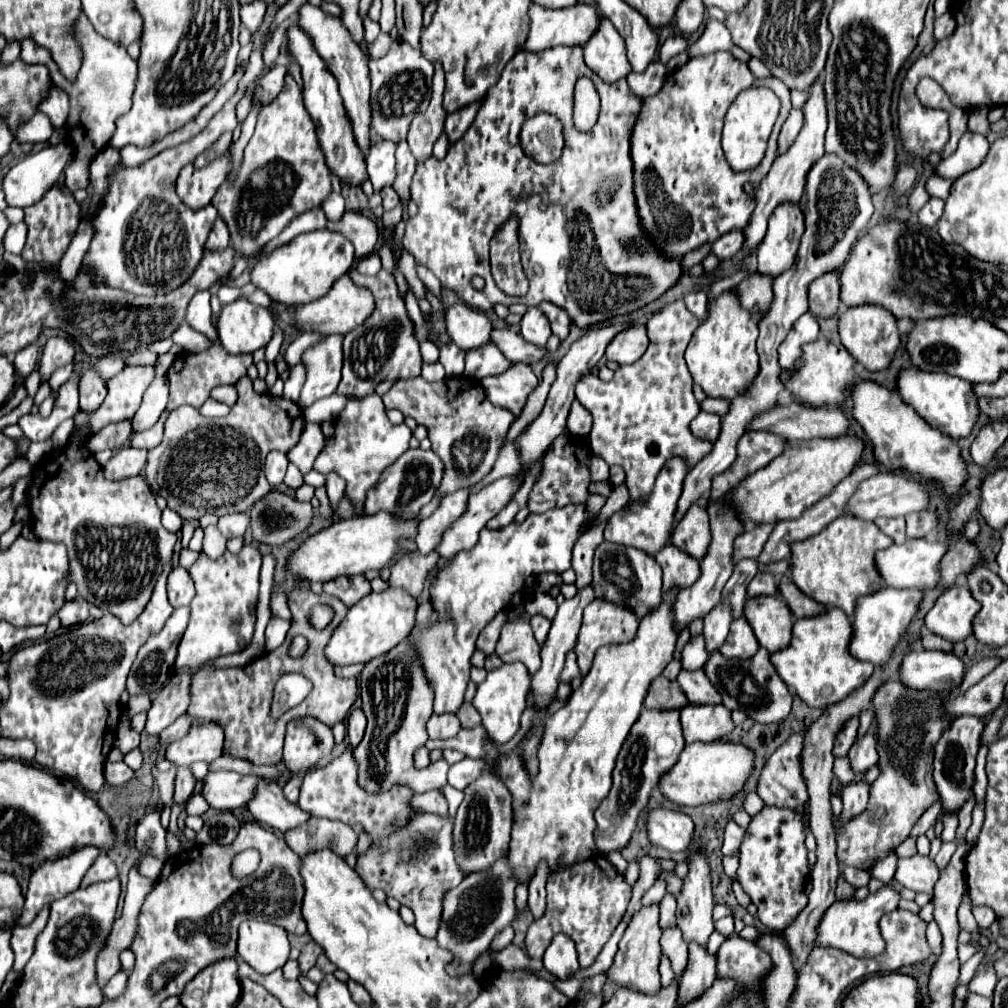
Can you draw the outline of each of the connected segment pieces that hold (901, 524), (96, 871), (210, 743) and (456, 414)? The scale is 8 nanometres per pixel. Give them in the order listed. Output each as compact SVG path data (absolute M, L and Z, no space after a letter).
M903 517L875 519L875 525L877 525L885 535L889 535L897 545L907 539L907 537L905 537L905 519L903 519Z
M101 853L95 861L95 865L91 865L91 869L87 871L87 875L83 877L83 883L81 887L87 887L91 883L97 883L97 881L109 881L109 879L115 879L117 877L117 867L115 863L107 857L107 853Z
M201 723L199 727L191 727L189 735L185 735L183 739L171 743L167 747L167 753L165 757L175 763L175 765L191 765L195 761L207 761L211 763L213 759L221 757L221 747L223 747L223 729L215 723Z
M423 377L399 379L383 395L383 403L387 409L399 409L405 417L413 417L419 425L427 427L431 449L445 463L445 475L437 495L479 483L493 469L509 427L515 421L511 411L495 407L487 399L479 381L467 377L445 377L437 383L429 383Z

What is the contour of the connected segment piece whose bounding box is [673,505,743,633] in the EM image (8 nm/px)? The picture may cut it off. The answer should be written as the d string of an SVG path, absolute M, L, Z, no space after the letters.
M713 505L707 509L709 517L711 517L711 545L709 551L705 555L705 559L701 561L701 577L695 585L691 585L689 589L683 589L677 593L675 603L673 603L673 621L675 621L675 631L681 633L683 629L687 629L695 619L705 619L707 611L711 611L711 607L715 607L715 603L719 603L721 599L721 589L727 583L727 579L731 577L733 571L733 563L731 563L731 553L733 553L733 541L737 537L737 533L743 531L743 523L737 519L735 511L723 511L719 513L719 507Z

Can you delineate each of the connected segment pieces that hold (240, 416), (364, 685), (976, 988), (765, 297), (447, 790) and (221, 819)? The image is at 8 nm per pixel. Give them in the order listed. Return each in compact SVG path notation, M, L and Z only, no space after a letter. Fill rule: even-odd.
M249 377L239 379L235 389L239 397L227 417L209 419L189 405L171 411L165 421L161 445L149 451L145 479L155 493L167 499L169 509L187 521L199 519L205 513L221 517L247 511L251 503L259 501L269 491L261 489L261 471L267 453L271 449L293 449L303 433L305 417L295 401L255 393ZM155 455L159 455L157 465L153 461Z
M409 641L399 643L387 655L381 655L365 665L359 675L361 701L367 717L367 729L363 741L355 747L355 759L359 763L359 785L367 791L389 789L395 783L407 783L416 794L440 789L447 784L449 764L445 759L431 763L425 769L413 767L413 751L428 740L425 723L433 711L434 692L427 683L423 663L419 663L419 651ZM377 743L377 751L373 747Z
M979 965L975 977L969 983L969 991L983 997L991 997L995 985L997 985L997 977L993 971L993 965Z
M755 271L747 279L743 279L737 287L733 287L731 291L737 295L743 309L753 311L755 307L759 307L761 315L767 317L767 311L771 311L771 299L775 299L773 281L775 279L771 279L771 275L763 275L759 271Z
M445 785L441 791L443 791L443 795L447 797L447 803L449 803L449 815L451 815L451 817L455 817L455 811L457 811L459 803L463 801L463 791L453 789L451 785Z
M233 813L205 815L205 825L197 833L197 843L219 843L231 845L239 831L239 819Z

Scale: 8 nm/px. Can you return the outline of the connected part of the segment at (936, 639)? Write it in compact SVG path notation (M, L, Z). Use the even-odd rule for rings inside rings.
M923 631L921 637L921 647L923 649L937 649L937 651L951 651L951 643L939 635L933 635L929 631Z

